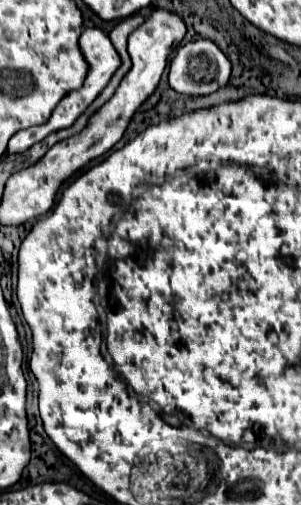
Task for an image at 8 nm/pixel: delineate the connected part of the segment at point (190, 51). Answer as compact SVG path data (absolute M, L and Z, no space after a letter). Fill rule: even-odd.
M198 39L180 47L174 59L170 61L168 85L180 95L210 95L228 85L230 71L232 65L228 63L228 57L210 39Z

